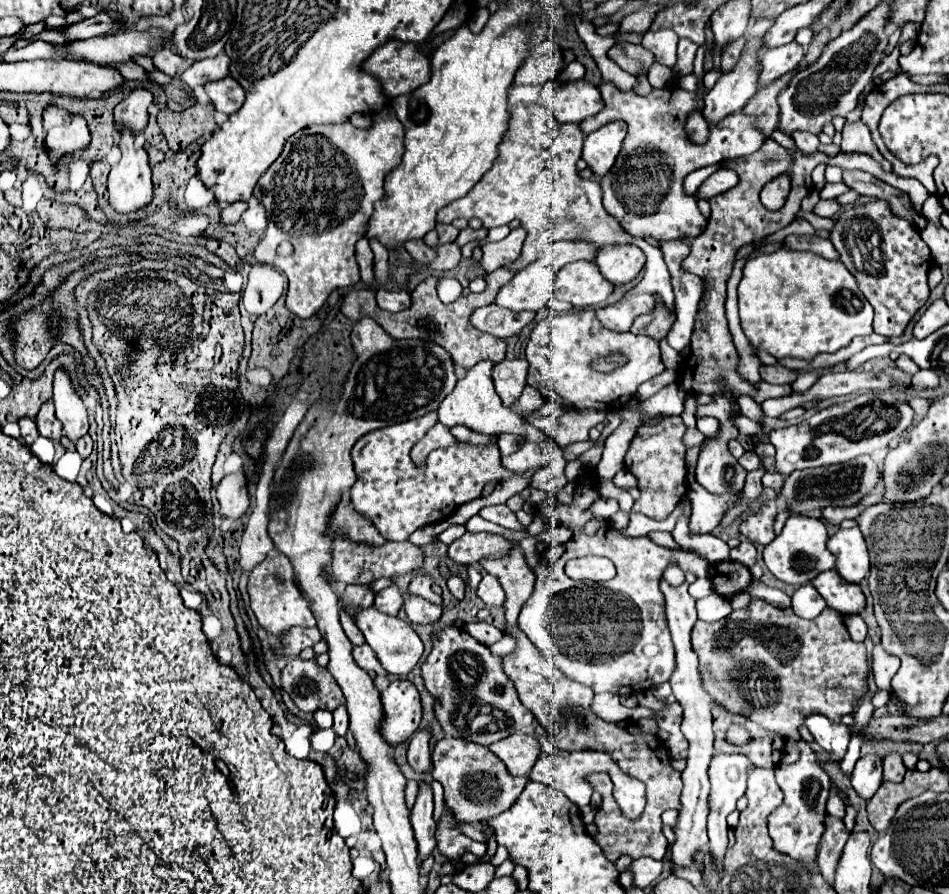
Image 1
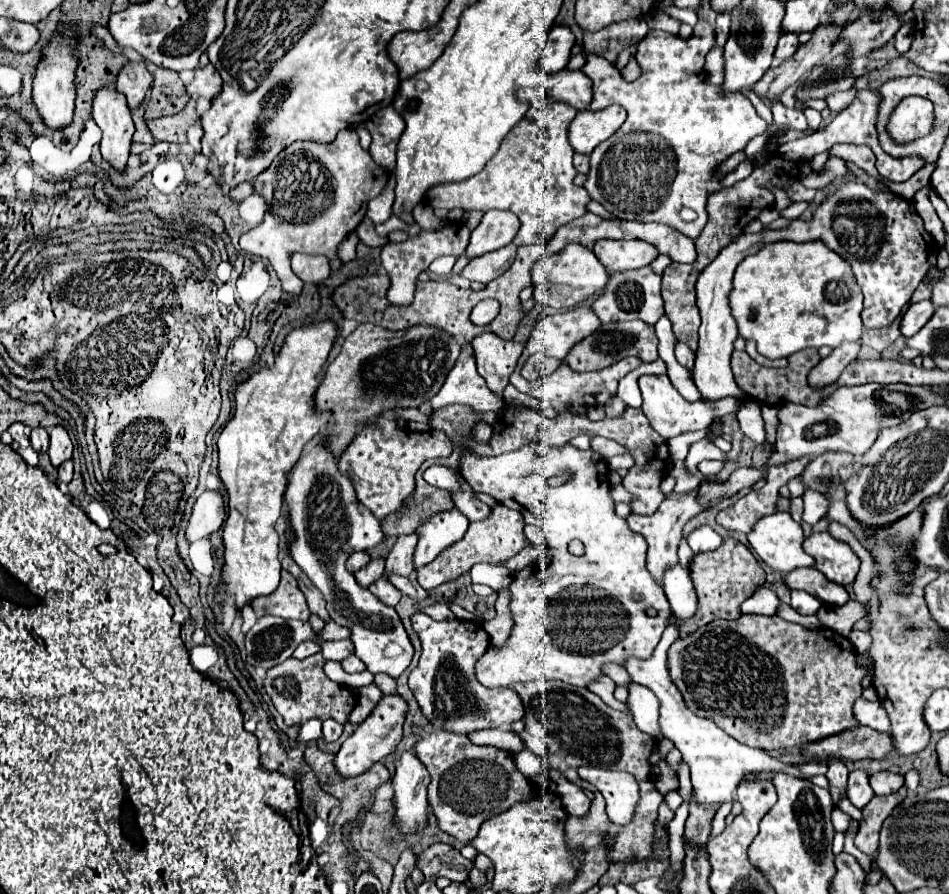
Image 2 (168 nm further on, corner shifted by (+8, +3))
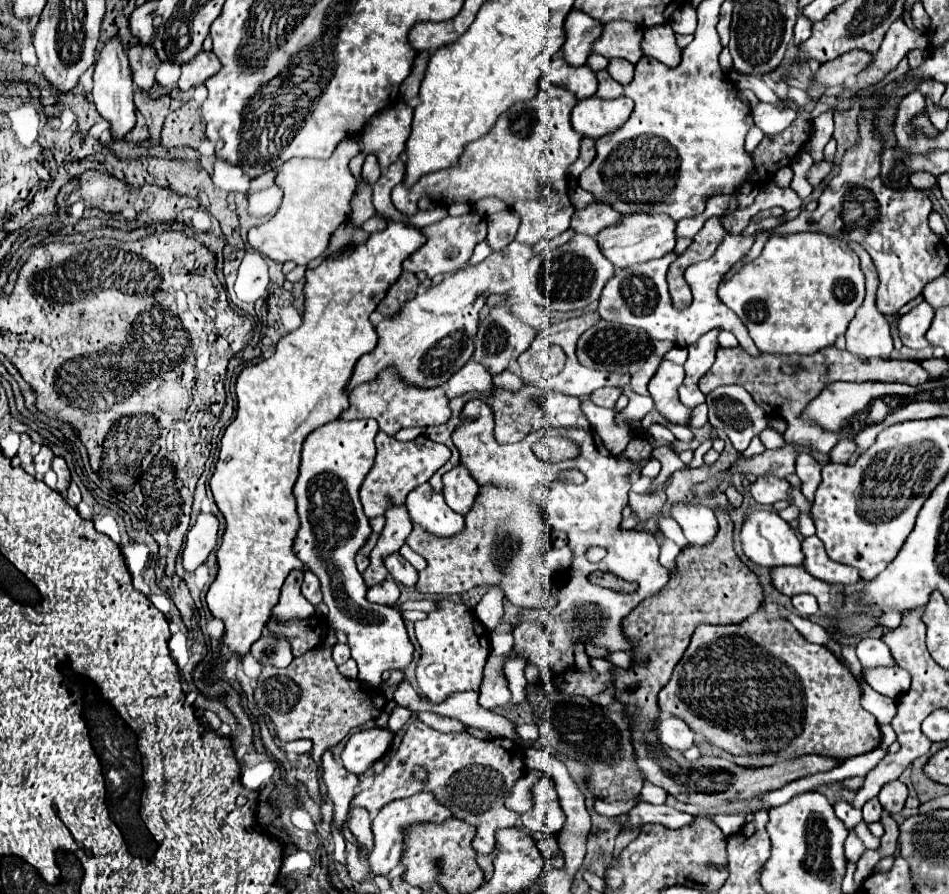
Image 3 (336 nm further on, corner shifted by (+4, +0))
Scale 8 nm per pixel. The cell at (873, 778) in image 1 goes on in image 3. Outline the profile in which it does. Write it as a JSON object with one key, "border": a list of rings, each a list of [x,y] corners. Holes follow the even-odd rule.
{"border":[[[878,799],[868,801],[868,805],[864,805],[864,809],[862,809],[862,815],[864,815],[864,823],[880,821],[880,817],[882,817],[882,805],[880,805],[880,801]]]}

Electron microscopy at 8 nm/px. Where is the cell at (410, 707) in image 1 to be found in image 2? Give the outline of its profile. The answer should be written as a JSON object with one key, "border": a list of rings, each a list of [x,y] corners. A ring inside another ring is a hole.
{"border":[[[386,694],[380,698],[380,702],[374,706],[372,714],[354,730],[354,734],[342,744],[334,758],[336,772],[342,778],[354,778],[362,772],[366,772],[374,762],[382,760],[384,756],[392,754],[402,740],[402,724],[406,720],[408,702],[400,694]]]}

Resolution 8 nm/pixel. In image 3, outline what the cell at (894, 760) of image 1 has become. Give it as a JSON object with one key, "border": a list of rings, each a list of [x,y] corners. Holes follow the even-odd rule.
{"border":[[[892,781],[890,785],[884,785],[884,791],[880,791],[878,795],[884,811],[888,811],[890,815],[896,815],[904,809],[906,797],[908,797],[908,789],[902,781]]]}

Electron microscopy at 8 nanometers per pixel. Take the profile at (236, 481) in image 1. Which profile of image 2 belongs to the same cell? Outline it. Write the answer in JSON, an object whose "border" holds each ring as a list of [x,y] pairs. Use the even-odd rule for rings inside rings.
{"border":[[[206,490],[198,496],[192,518],[186,528],[188,542],[194,542],[202,536],[210,536],[216,532],[226,520],[226,502],[220,490]]]}

